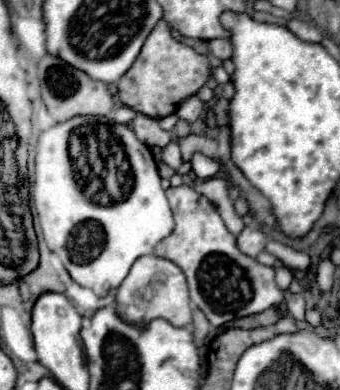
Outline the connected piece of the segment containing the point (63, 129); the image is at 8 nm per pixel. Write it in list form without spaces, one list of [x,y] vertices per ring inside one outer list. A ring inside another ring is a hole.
[[[77,116],[45,130],[39,138],[39,150],[35,156],[33,190],[39,222],[49,250],[61,258],[77,284],[91,288],[97,296],[107,296],[109,290],[119,288],[133,262],[145,254],[151,254],[157,242],[167,238],[175,228],[149,146],[139,142],[129,126],[127,140],[125,136],[121,138],[115,134],[115,126],[113,122],[107,122],[107,118]],[[71,136],[77,136],[77,146],[105,146],[105,156],[111,156],[115,174],[123,174],[111,178],[111,172],[107,172],[105,166],[95,172],[107,180],[107,188],[113,192],[117,190],[113,200],[109,196],[111,190],[107,192],[109,200],[105,202],[111,202],[109,206],[93,204],[77,186],[77,164],[71,166],[73,160],[69,158]]]

